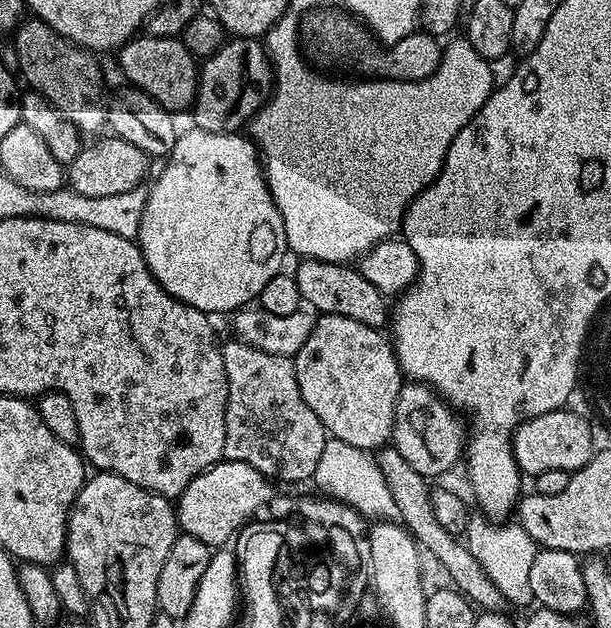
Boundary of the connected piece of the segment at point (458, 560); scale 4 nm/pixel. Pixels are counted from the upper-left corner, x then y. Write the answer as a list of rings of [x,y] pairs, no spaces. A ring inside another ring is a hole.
[[[392,447],[376,450],[375,458],[380,471],[386,477],[387,485],[390,487],[391,495],[398,504],[401,512],[399,521],[404,525],[413,538],[417,540],[418,546],[426,554],[429,553],[449,572],[449,577],[457,592],[462,593],[470,603],[481,611],[497,611],[502,608],[503,598],[498,587],[488,578],[487,572],[479,565],[475,556],[471,553],[465,543],[462,543],[439,519],[435,519],[435,507],[433,506],[433,495],[430,482],[399,451]]]

